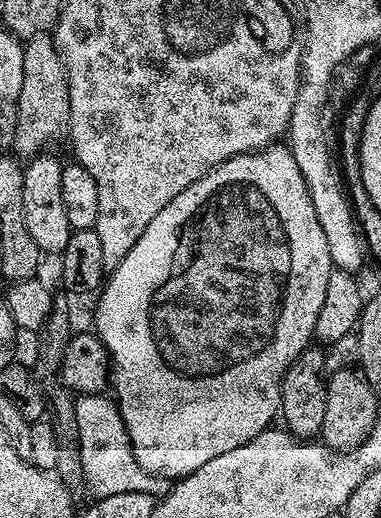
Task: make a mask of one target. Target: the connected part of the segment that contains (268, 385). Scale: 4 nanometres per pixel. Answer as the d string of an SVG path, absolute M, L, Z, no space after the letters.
M272 144L266 146L264 150L254 150L252 154L238 154L225 160L220 166L213 167L208 174L201 176L201 180L189 184L189 188L185 188L185 192L181 192L181 196L173 196L173 200L169 200L169 204L165 204L165 208L161 208L161 212L157 212L157 216L153 216L153 220L149 220L149 228L145 228L145 232L141 232L141 240L137 240L137 244L133 244L133 248L129 248L129 252L121 260L121 264L117 264L106 275L97 294L99 303L95 306L95 326L93 326L94 333L99 335L103 347L107 349L107 356L111 363L109 382L113 390L115 386L113 398L118 405L121 420L127 429L127 435L133 448L133 456L137 456L137 462L141 464L141 468L145 468L150 474L158 474L160 478L182 480L186 474L197 472L197 468L201 468L201 464L213 460L213 456L221 456L221 452L230 452L232 448L241 448L241 444L253 440L253 436L257 436L262 430L268 429L274 423L271 422L274 418L276 421L281 410L279 401L283 395L283 377L287 369L293 364L293 360L297 360L300 352L308 349L309 343L312 341L317 324L317 312L321 312L321 303L325 301L325 288L329 285L332 269L329 244L325 244L325 232L321 232L321 220L317 220L313 200L309 200L309 188L301 176L301 168L297 168L297 160L293 160L290 145L287 144Z

